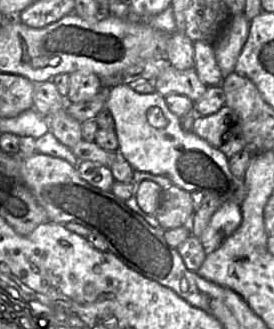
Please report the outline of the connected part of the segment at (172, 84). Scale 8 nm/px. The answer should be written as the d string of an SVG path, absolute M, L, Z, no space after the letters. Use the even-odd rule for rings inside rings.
M170 65L153 81L154 88L163 97L170 94L181 94L191 101L199 100L207 90L200 81L195 68L178 70Z

